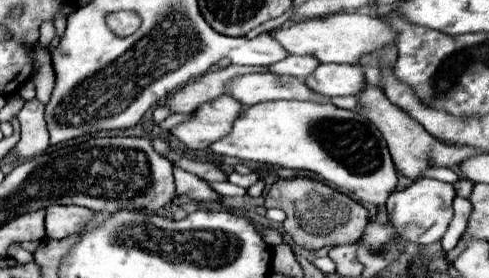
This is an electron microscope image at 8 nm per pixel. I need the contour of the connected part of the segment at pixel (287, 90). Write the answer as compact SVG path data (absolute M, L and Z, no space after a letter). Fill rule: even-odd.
M275 73L235 77L227 85L227 93L247 107L265 103L265 101L277 101L277 99L327 101L323 95L313 93L301 79L289 77L289 75L275 75Z

